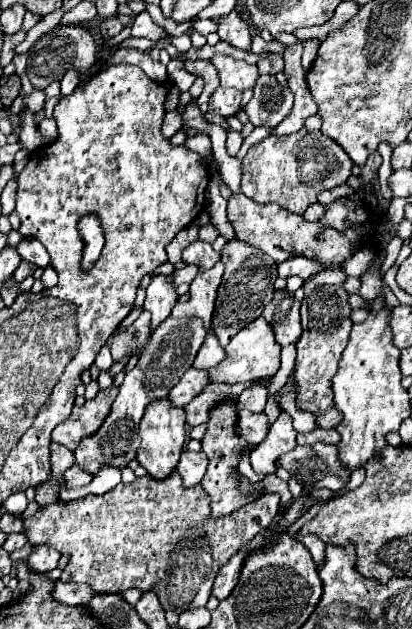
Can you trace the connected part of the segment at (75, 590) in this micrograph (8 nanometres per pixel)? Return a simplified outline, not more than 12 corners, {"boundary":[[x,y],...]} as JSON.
{"boundary":[[55,582],[53,598],[69,606],[91,602],[87,584]]}

